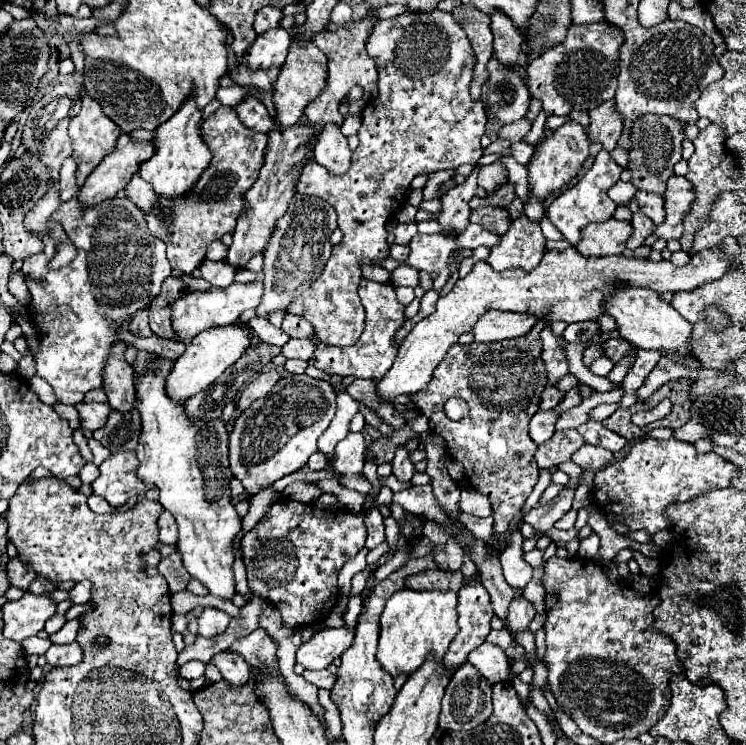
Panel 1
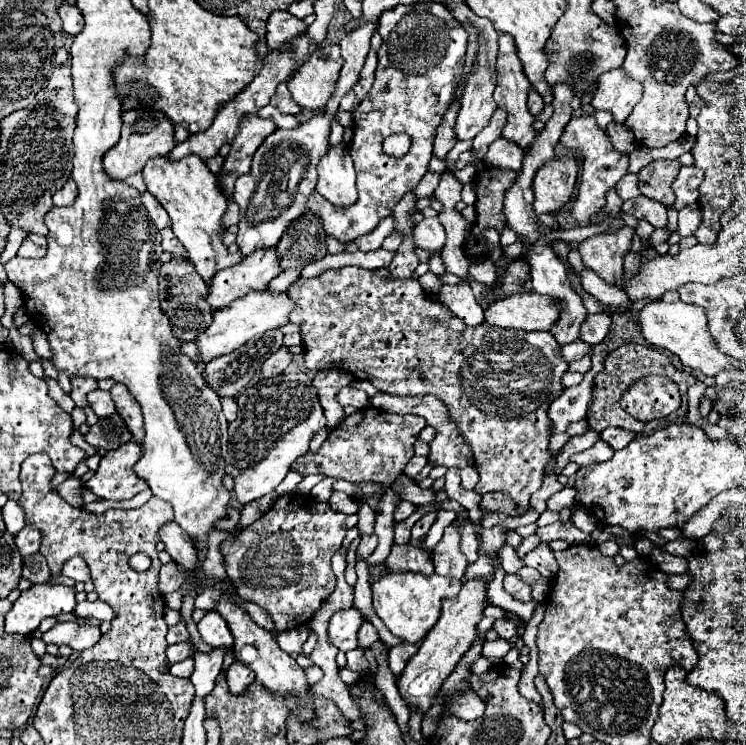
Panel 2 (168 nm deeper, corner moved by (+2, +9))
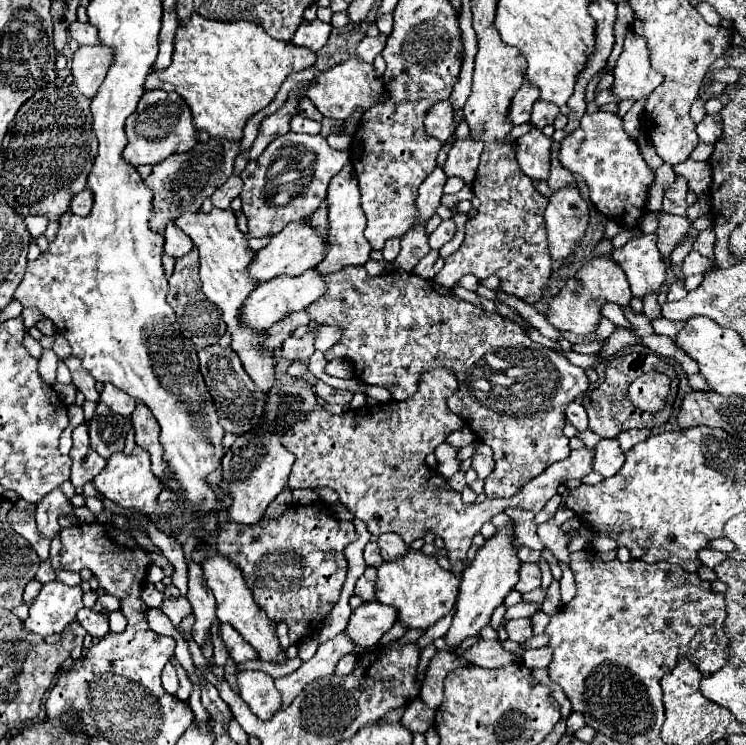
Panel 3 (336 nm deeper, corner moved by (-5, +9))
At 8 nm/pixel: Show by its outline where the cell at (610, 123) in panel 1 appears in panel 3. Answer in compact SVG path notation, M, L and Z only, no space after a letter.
M629 31L623 51L615 65L613 93L619 99L643 99L657 85L663 83L663 75L651 67L647 39Z

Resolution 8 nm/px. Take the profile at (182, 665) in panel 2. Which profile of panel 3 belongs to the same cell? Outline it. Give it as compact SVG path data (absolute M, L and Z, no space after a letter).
M174 656L171 658L170 662L175 666L175 669L177 669L177 675L179 675L179 689L177 689L175 697L177 697L179 701L187 701L187 697L191 695L191 689L193 689L191 681L189 681L189 677L187 677L187 671L177 663Z

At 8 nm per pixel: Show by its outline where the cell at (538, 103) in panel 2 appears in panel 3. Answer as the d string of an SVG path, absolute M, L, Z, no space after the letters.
M537 101L533 105L533 113L531 113L531 123L537 127L537 129L543 129L545 125L551 125L553 119L557 117L559 109L551 103L545 103L545 101Z

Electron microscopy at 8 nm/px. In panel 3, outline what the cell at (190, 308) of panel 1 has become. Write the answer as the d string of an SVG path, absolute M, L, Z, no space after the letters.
M289 223L279 235L271 237L269 245L263 247L257 255L255 261L249 265L249 273L257 279L257 281L269 281L277 275L299 275L307 269L313 269L317 263L321 263L327 255L329 249L329 241L325 235L319 235L311 223Z

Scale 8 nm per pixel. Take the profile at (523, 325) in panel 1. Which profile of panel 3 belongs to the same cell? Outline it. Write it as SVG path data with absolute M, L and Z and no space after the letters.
M597 257L591 263L587 263L573 279L567 281L563 291L551 301L547 319L559 331L569 331L575 335L591 335L595 333L601 321L601 307L605 303L617 303L619 307L627 307L631 303L631 291L623 269L615 265L609 257L607 259Z

